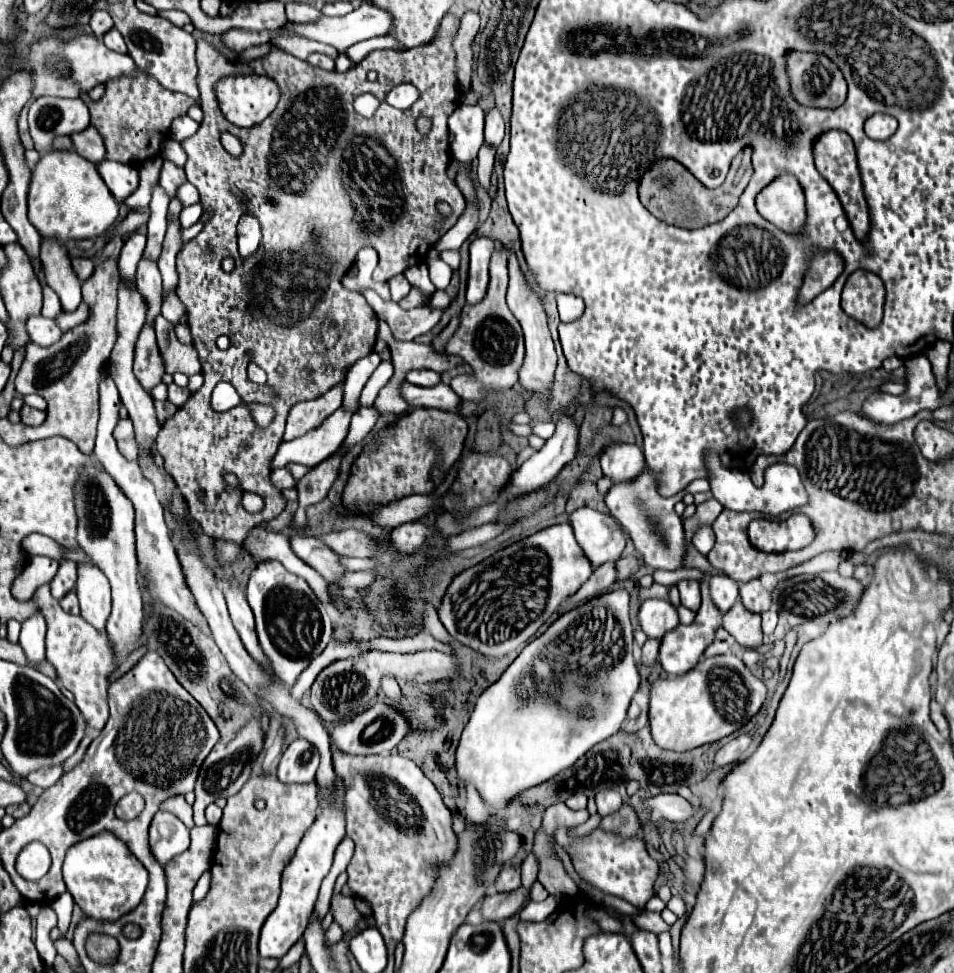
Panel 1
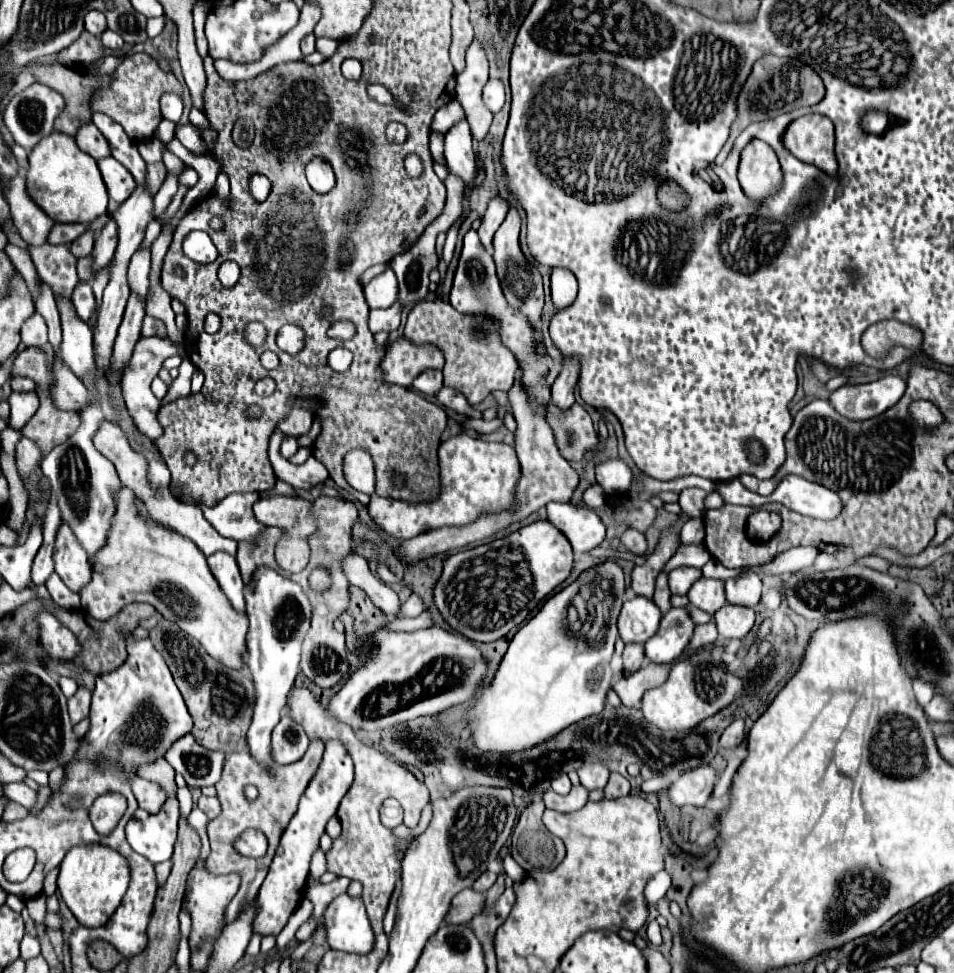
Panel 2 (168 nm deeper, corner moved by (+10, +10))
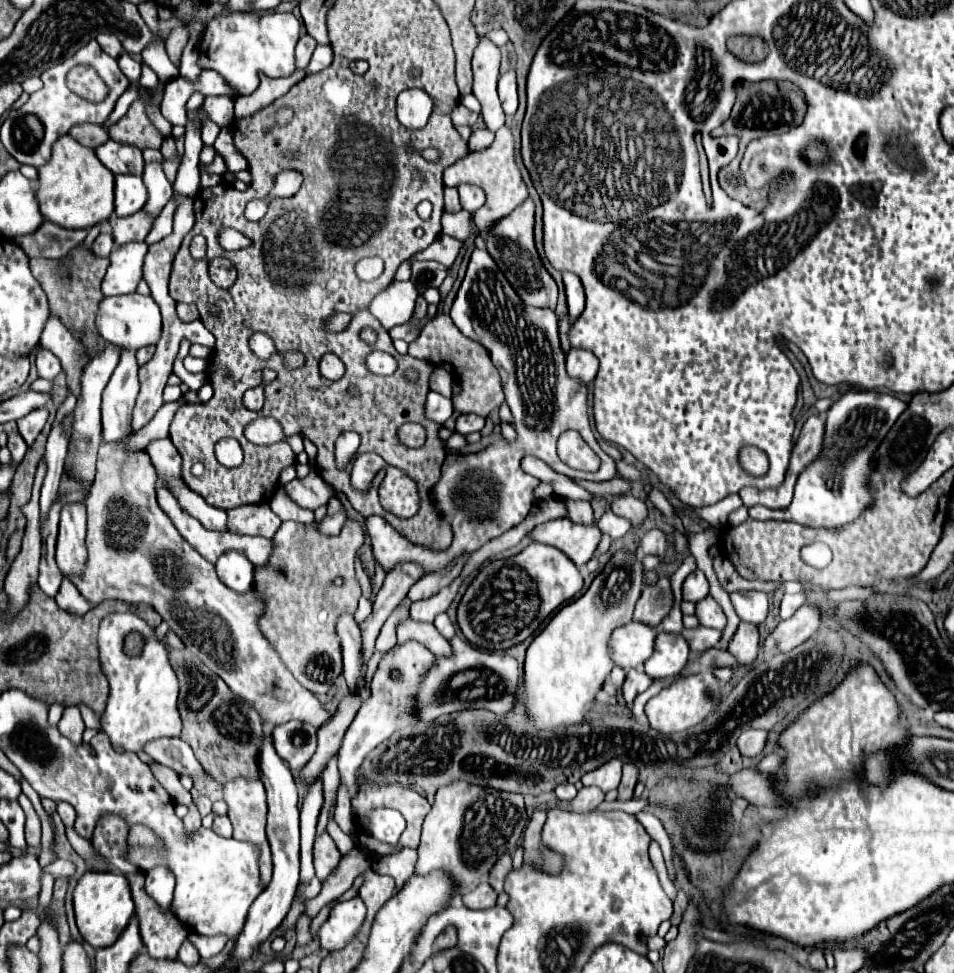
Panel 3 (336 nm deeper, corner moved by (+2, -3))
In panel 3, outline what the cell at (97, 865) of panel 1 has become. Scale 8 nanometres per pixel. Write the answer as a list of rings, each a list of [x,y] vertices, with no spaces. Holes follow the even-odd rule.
[[[112,871],[84,873],[74,889],[74,911],[76,911],[78,931],[86,943],[90,943],[94,949],[102,949],[116,943],[116,939],[126,929],[134,913],[134,903],[128,891],[126,877],[122,873],[112,873]]]

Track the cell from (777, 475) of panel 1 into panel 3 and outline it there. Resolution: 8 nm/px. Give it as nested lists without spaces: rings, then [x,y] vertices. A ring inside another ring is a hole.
[[[844,393],[838,401],[830,405],[826,413],[822,453],[798,475],[792,503],[786,509],[768,509],[764,505],[754,505],[748,509],[750,517],[758,521],[796,521],[800,525],[816,529],[840,527],[858,519],[860,513],[864,513],[874,501],[874,491],[870,487],[870,461],[904,409],[906,403],[888,393]]]

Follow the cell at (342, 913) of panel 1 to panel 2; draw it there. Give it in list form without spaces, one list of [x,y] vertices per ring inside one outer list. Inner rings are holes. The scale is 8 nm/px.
[[[316,850],[316,854],[312,856],[312,868],[310,868],[310,874],[316,882],[320,882],[320,876],[326,872],[326,856],[322,850]]]

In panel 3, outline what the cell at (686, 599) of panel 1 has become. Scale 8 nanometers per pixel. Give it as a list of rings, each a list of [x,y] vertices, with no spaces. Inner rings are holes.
[[[694,571],[690,573],[686,579],[684,579],[684,585],[682,585],[682,599],[684,601],[700,601],[708,595],[708,579],[702,571]]]

